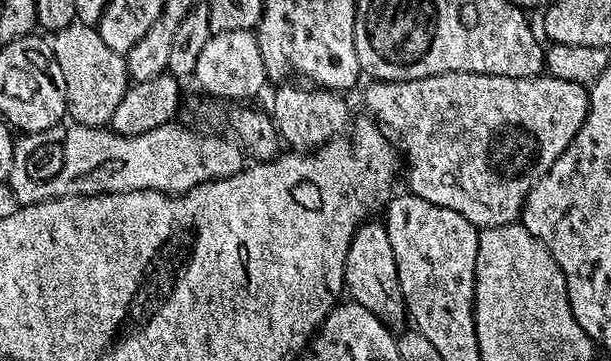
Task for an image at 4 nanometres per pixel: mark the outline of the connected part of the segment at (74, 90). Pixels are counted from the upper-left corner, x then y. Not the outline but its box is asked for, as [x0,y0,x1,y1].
[54,23,129,127]

